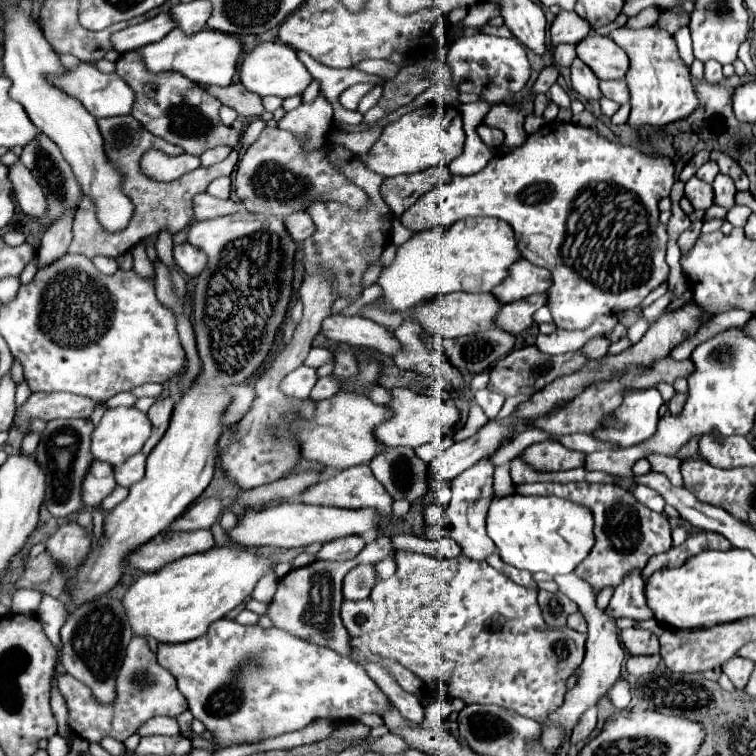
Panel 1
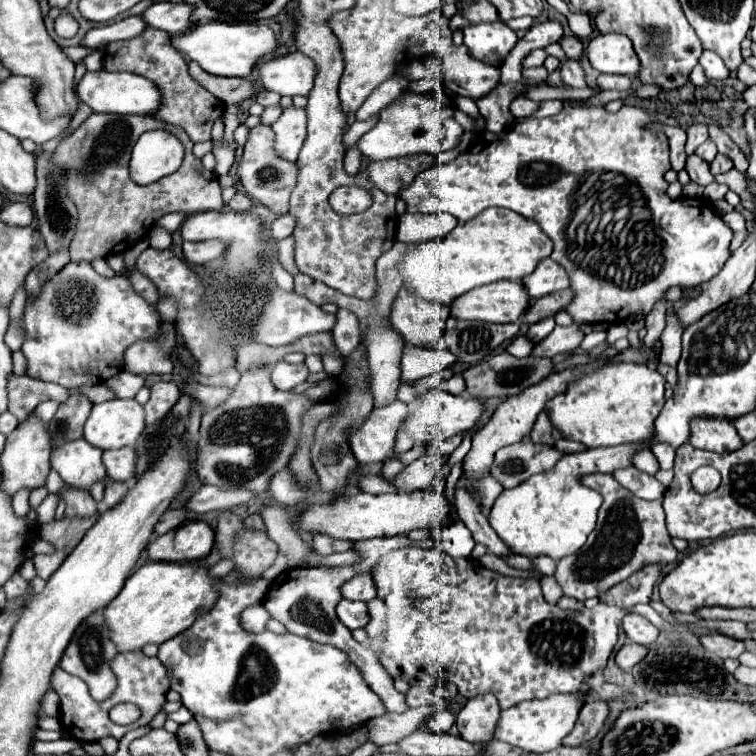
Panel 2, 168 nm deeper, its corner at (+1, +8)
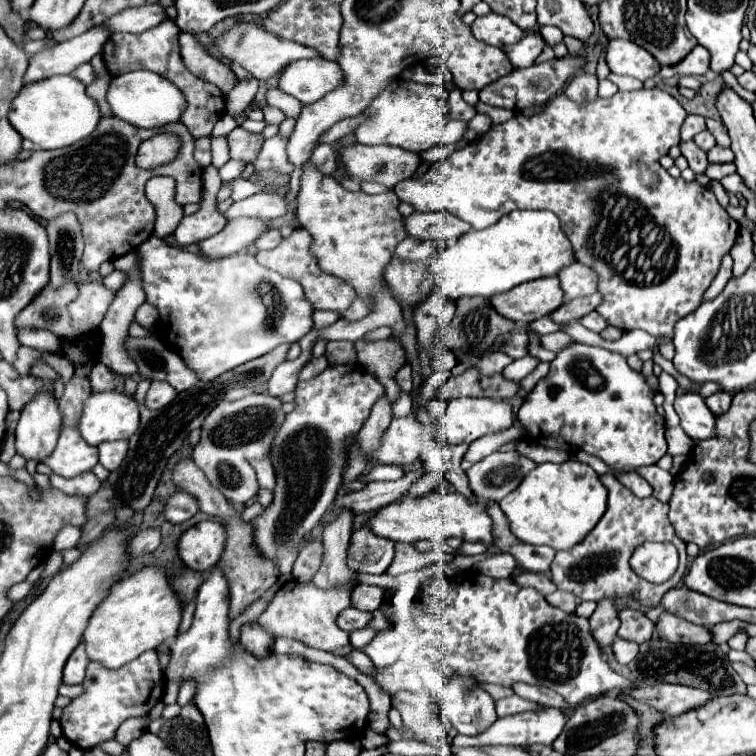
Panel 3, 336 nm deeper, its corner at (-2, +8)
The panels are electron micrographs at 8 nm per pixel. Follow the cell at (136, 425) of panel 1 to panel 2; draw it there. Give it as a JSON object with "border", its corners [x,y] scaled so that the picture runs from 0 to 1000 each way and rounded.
{"border":[[[144,529],[136,534],[123,534],[120,550],[112,558],[112,582],[134,595],[149,595],[163,590],[176,590],[181,585],[181,577],[187,574],[187,566],[192,566],[192,545],[189,537],[181,534],[181,529]]]}

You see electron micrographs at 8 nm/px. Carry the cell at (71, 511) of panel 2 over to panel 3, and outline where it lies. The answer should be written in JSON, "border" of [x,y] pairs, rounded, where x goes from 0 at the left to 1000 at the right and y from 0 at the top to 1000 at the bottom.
{"border":[[[108,624],[106,630],[98,630],[98,632],[82,632],[77,627],[66,627],[66,640],[82,648],[85,653],[93,653],[93,656],[103,653],[114,659],[119,659],[132,646],[132,635],[124,630],[124,624]]]}

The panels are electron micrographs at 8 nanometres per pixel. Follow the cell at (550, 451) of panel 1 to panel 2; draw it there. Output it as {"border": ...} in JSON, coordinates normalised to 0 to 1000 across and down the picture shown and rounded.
{"border":[[[702,582],[684,585],[663,593],[655,601],[649,630],[665,640],[665,646],[681,646],[705,627],[724,624],[737,614],[747,598],[724,587],[705,587]]]}

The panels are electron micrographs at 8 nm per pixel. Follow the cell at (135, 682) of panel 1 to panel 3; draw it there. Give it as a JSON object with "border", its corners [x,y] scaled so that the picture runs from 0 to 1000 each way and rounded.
{"border":[[[206,860],[190,862],[188,868],[175,873],[175,878],[167,878],[164,884],[156,886],[143,886],[130,876],[119,876],[108,905],[114,915],[98,923],[95,931],[82,939],[82,952],[79,952],[85,974],[108,992],[148,979],[156,960],[164,952],[193,947],[217,918],[217,892],[212,886]]]}

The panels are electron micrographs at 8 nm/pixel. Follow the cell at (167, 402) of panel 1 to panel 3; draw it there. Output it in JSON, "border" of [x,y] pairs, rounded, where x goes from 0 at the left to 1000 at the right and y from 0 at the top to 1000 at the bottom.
{"border":[[[201,505],[190,534],[198,542],[209,542],[209,540],[217,540],[220,534],[225,534],[230,526],[233,526],[233,516],[225,508],[220,508],[220,505]]]}

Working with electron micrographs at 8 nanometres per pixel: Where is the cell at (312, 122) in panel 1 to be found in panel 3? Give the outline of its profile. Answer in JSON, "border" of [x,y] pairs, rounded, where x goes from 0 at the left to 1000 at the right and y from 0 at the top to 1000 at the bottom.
{"border":[[[373,180],[349,185],[347,198],[344,198],[341,209],[336,212],[336,222],[339,225],[360,225],[368,230],[384,230],[389,225],[389,220],[378,209],[378,185],[381,183],[373,183]]]}

